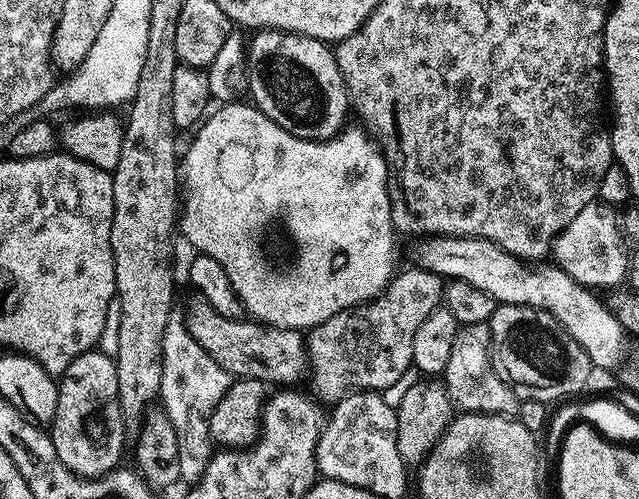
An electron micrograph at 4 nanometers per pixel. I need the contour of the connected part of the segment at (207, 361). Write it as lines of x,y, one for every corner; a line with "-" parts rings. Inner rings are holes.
170,318
163,333
163,381
159,403
167,413
171,425
175,425
175,437
179,437
179,473
181,483
199,483
205,476
209,460
215,454
215,444
209,432
211,413
223,401
231,376
191,337
180,318

